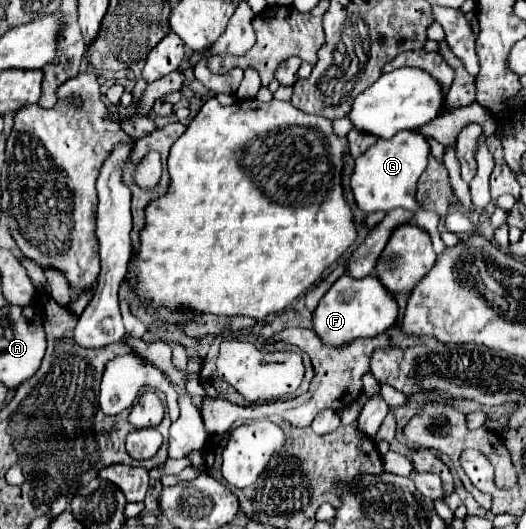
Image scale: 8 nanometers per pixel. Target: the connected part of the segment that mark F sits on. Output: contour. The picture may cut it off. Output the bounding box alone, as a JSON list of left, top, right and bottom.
[314,275,398,347]

